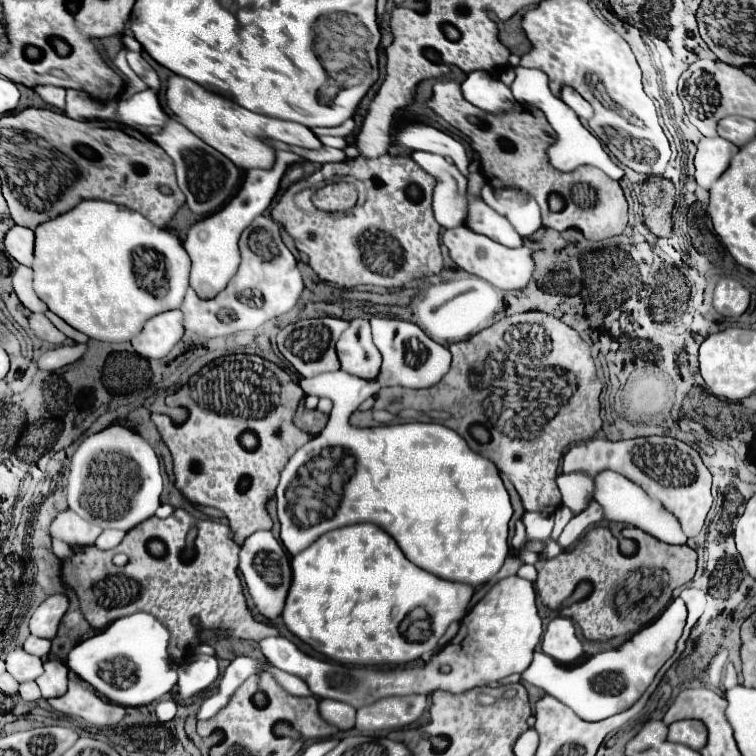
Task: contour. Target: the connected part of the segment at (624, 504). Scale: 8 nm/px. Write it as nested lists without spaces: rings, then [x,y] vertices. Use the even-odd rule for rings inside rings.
[[[606,470],[596,476],[596,502],[604,508],[604,516],[610,522],[632,524],[666,544],[686,544],[686,540],[688,540],[680,528],[680,522],[664,506],[656,504],[640,486],[636,486],[632,480],[628,480],[626,476],[622,476],[618,472]]]

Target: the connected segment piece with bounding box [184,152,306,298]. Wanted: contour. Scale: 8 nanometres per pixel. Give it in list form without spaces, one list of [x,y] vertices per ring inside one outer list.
[[[276,152],[276,164],[272,170],[248,170],[240,192],[230,202],[226,202],[218,212],[198,220],[188,230],[184,248],[192,260],[190,286],[196,290],[200,298],[214,298],[218,292],[226,288],[226,284],[230,282],[240,264],[240,248],[238,248],[240,234],[252,224],[256,216],[260,216],[272,204],[286,168],[296,162],[306,162],[306,158],[294,152]]]

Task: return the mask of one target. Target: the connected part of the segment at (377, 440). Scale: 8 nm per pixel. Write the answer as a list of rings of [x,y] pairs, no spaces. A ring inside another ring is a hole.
[[[372,316],[370,324],[374,344],[378,346],[384,358],[378,378],[365,380],[338,370],[300,380],[300,386],[306,394],[332,398],[334,408],[330,412],[326,428],[316,438],[306,442],[302,448],[298,448],[296,454],[288,460],[286,468],[282,470],[280,484],[276,488],[282,544],[292,556],[296,556],[324,532],[356,522],[376,522],[398,542],[406,558],[412,560],[416,566],[424,568],[426,572],[452,582],[466,582],[472,586],[482,584],[502,568],[504,558],[508,554],[506,540],[508,540],[508,520],[512,516],[512,506],[508,492],[502,484],[502,478],[498,474],[498,468],[488,458],[470,450],[470,446],[460,434],[442,424],[408,422],[396,426],[356,428],[348,422],[350,414],[356,411],[366,398],[376,396],[378,390],[384,386],[402,386],[402,380],[440,382],[442,376],[450,370],[452,360],[450,350],[428,338],[422,328],[406,320]],[[402,360],[410,360],[410,368],[398,368]],[[458,502],[462,504],[462,508],[456,506]]]

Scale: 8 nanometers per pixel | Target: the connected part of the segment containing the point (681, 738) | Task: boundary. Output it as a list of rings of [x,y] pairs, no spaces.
[[[680,720],[670,724],[670,732],[668,732],[668,740],[670,742],[678,742],[678,744],[686,744],[694,750],[702,748],[706,744],[706,726],[700,720]]]

